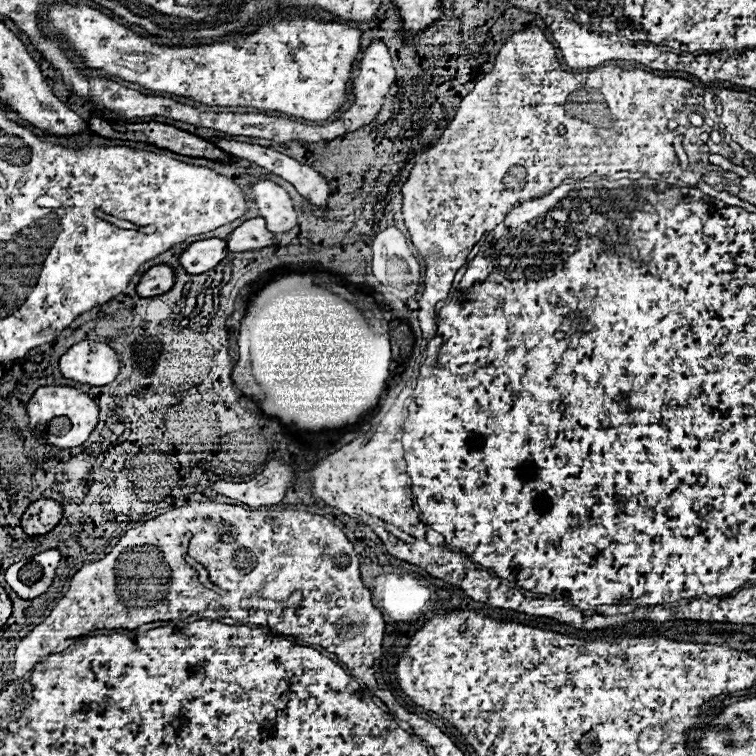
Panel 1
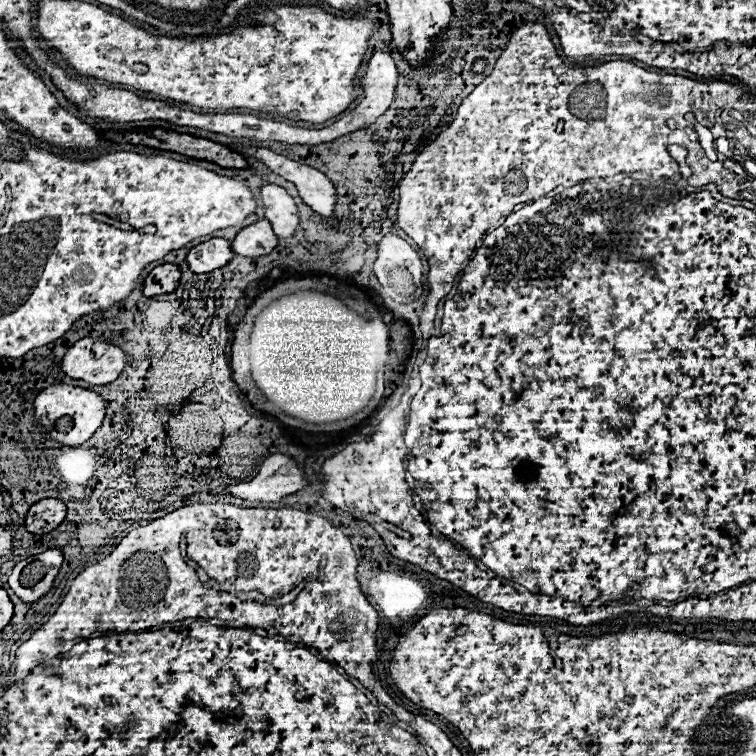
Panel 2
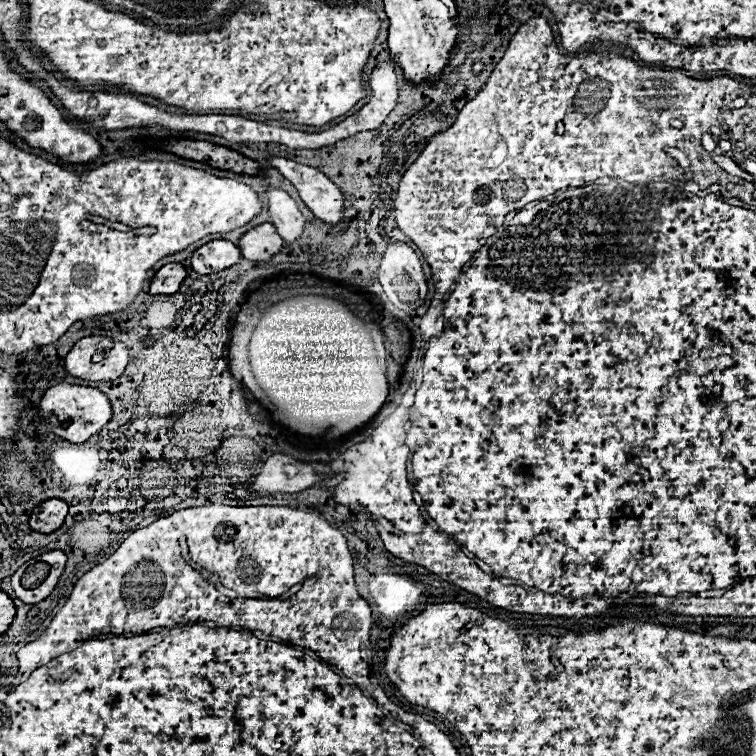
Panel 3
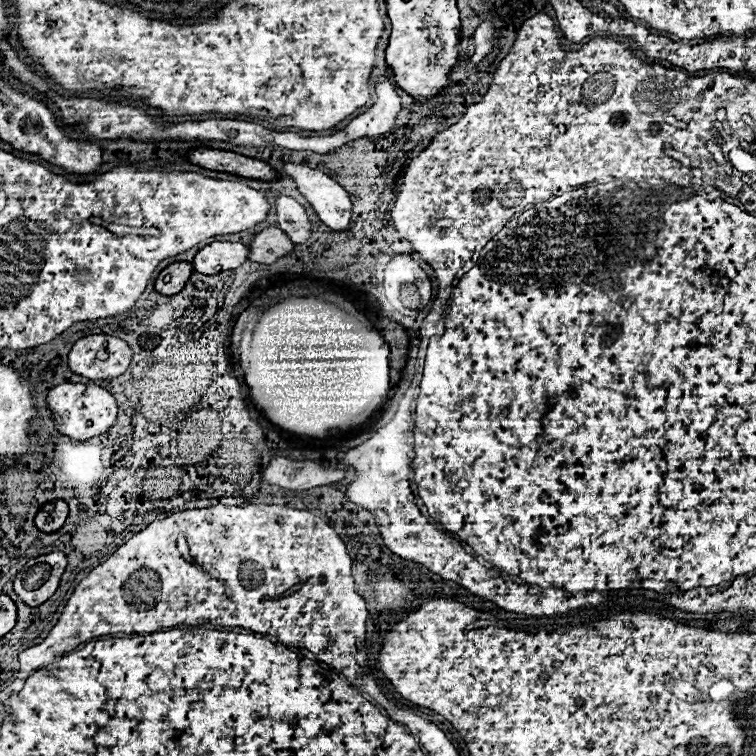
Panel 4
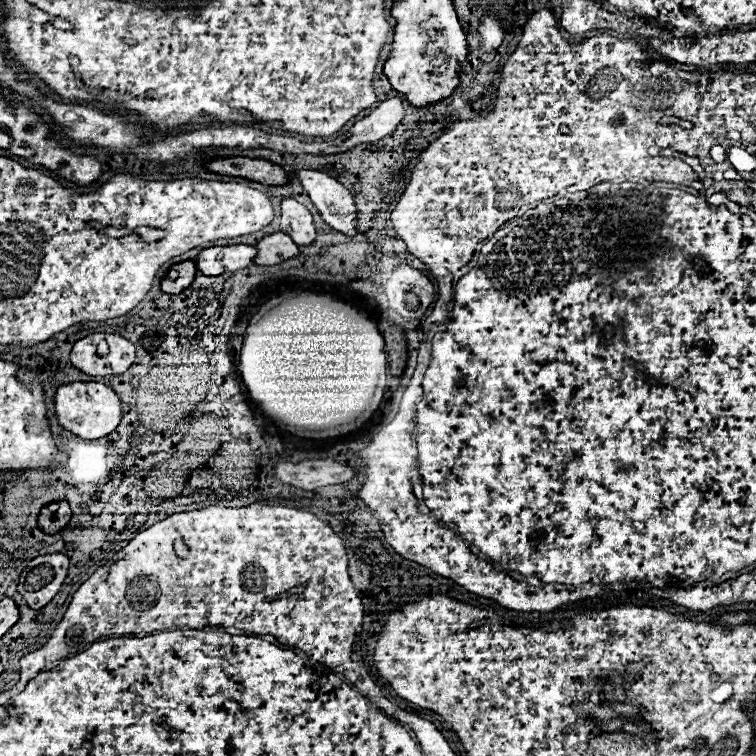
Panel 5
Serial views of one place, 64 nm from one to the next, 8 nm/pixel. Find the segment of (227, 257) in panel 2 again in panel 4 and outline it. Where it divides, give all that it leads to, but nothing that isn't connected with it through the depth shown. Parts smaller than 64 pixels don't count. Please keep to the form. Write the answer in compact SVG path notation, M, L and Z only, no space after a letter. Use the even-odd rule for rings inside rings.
M212 242L192 260L194 270L204 276L216 276L224 270L236 270L248 260L250 248L240 242Z

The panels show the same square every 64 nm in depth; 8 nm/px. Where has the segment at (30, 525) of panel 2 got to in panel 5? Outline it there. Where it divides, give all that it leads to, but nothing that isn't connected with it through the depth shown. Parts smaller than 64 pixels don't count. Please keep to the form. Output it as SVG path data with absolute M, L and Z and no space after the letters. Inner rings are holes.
M66 500L52 502L52 504L42 508L42 512L38 516L38 526L46 534L56 534L68 526L70 518L72 518L72 510L70 510Z

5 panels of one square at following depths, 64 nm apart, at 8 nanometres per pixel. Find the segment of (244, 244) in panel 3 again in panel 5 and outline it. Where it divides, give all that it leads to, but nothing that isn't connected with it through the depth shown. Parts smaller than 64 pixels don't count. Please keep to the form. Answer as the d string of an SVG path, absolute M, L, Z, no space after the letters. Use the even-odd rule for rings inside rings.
M274 232L262 238L256 248L258 248L258 256L254 262L260 266L274 266L300 254L300 248L284 232Z

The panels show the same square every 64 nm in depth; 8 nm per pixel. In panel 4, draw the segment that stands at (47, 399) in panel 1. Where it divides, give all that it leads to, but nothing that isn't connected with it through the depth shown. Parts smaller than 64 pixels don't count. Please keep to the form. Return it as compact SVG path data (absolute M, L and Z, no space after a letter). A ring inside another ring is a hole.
M60 384L50 390L48 394L48 408L52 410L54 422L64 430L66 436L74 440L90 440L94 436L100 436L108 432L118 416L118 404L114 396L102 388L102 386L90 386L90 384Z

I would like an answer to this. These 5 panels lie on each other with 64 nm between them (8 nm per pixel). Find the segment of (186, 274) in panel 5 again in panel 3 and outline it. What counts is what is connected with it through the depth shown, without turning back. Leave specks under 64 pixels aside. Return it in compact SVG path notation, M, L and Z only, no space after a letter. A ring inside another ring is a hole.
M180 262L166 264L152 278L150 294L166 294L166 296L172 296L172 294L176 294L180 290L180 284L184 282L184 278L186 278L186 268Z

